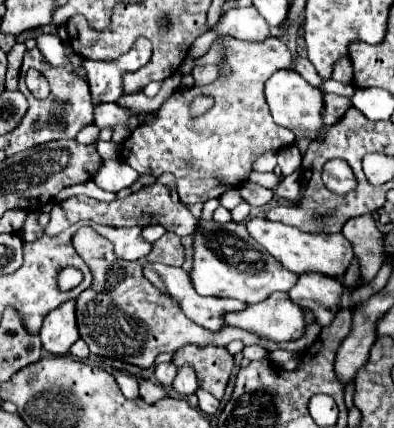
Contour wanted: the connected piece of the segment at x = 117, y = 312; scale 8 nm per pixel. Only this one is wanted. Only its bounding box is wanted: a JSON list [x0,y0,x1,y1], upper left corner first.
[73,227,321,369]

